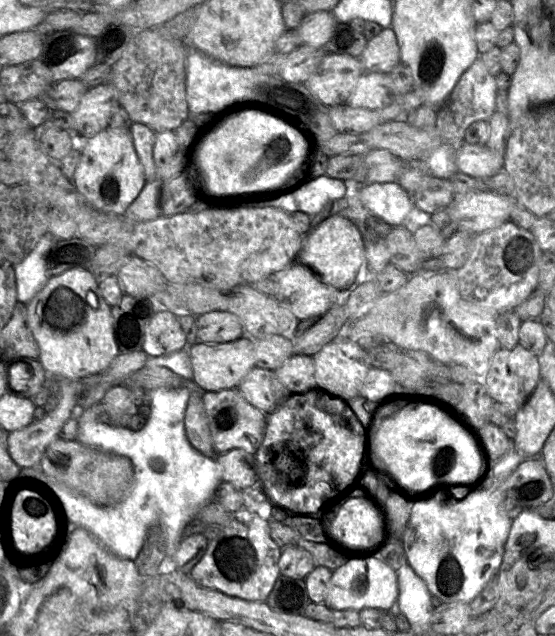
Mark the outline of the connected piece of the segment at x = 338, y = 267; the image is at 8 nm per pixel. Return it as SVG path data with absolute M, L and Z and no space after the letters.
M340 215L331 216L303 235L297 262L310 268L324 283L344 291L352 286L360 266L366 262L365 238L359 227L348 218Z

